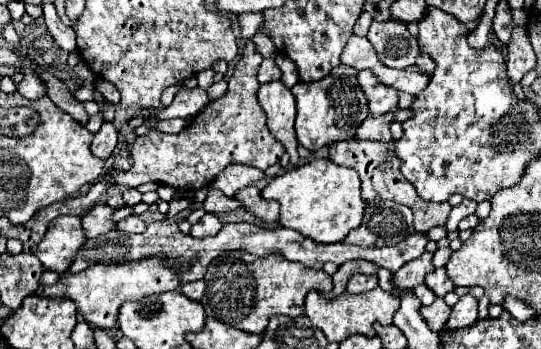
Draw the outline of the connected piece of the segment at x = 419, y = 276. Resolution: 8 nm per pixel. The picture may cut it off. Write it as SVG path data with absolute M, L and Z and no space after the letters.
M424 252L418 260L412 260L410 264L404 264L400 268L400 272L394 274L394 284L398 288L414 288L418 284L424 282L426 274L434 272L434 264L432 264L432 254Z

